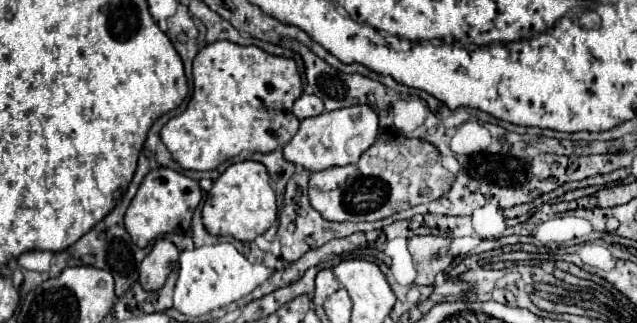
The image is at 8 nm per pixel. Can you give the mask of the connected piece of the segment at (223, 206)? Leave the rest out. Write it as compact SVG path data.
M240 161L230 165L208 191L202 207L202 221L212 235L230 235L240 241L254 241L264 233L276 219L276 193L270 185L270 175L266 167L258 161Z

